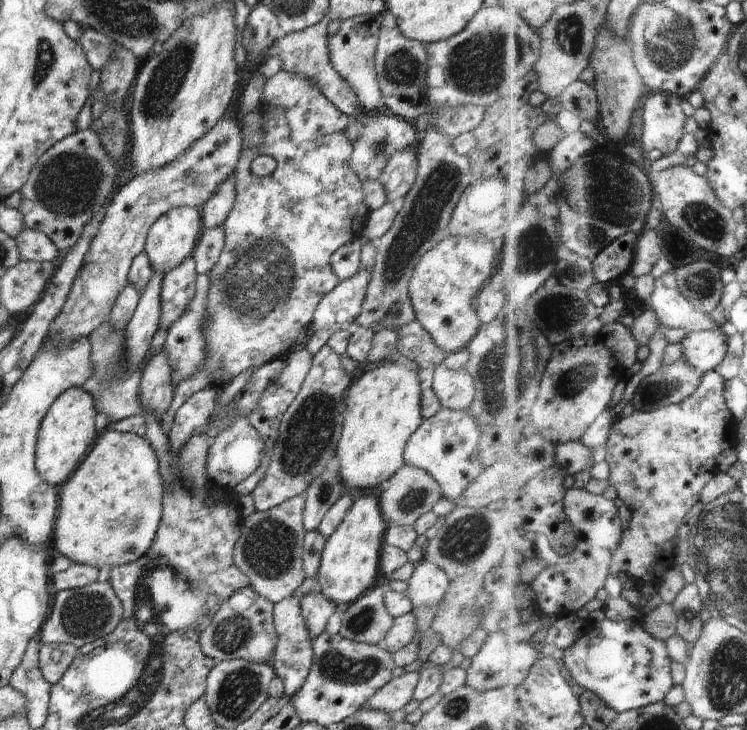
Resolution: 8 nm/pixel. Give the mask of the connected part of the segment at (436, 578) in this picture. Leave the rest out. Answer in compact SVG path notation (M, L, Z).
M422 559L414 564L414 573L408 580L405 594L412 600L413 608L420 606L424 608L424 606L434 606L443 600L452 585L444 570Z

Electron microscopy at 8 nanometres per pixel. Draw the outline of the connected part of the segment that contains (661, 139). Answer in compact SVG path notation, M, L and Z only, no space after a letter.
M658 92L654 94L646 108L646 134L644 148L648 152L660 148L664 154L672 154L678 150L680 140L686 136L686 112L682 108L682 100L674 94Z

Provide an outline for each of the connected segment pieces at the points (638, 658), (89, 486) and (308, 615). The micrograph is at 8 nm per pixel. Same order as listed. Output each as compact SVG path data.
M606 618L566 652L566 662L578 684L594 692L600 690L602 698L618 712L664 702L674 688L668 646L648 634L642 624L620 624Z
M107 429L73 476L57 488L53 553L98 568L121 566L144 556L162 517L164 484L159 468L156 452L146 438Z
M309 592L301 596L301 612L306 620L306 628L310 632L310 638L315 640L316 636L320 636L328 624L328 620L337 609L337 605L334 602L330 602L324 592L312 593Z

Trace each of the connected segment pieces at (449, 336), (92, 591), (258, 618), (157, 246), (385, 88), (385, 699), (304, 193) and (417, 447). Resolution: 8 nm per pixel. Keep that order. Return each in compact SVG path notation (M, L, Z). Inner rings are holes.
M446 233L432 250L426 250L420 256L414 268L407 290L415 320L447 355L465 349L481 329L482 323L474 303L484 282L494 272L494 242L496 240L484 240L482 236L452 236Z
M94 582L87 586L59 591L54 596L52 610L40 628L44 643L69 643L82 648L92 640L103 640L120 623L122 606L109 582Z
M251 585L234 592L228 600L222 602L220 609L212 615L212 622L207 624L200 634L200 638L198 638L200 650L216 663L233 659L243 659L254 663L271 663L274 658L274 648L277 644L276 628L273 622L273 606L274 604L268 598L258 596Z
M176 206L162 214L150 230L145 243L145 252L152 264L152 269L166 275L172 268L180 266L193 254L203 228L200 208L194 206Z
M389 12L380 14L380 36L375 53L378 88L386 111L413 124L420 115L432 113L427 98L427 52L424 44L400 32L396 18Z
M417 672L404 673L380 688L379 692L366 700L363 708L390 713L400 710L413 699L413 693L419 681Z
M265 107L262 126L267 141L260 148L241 150L234 174L235 204L224 220L225 244L216 266L207 275L210 289L206 296L206 324L204 324L204 350L206 362L196 374L176 384L172 403L160 421L166 436L172 430L172 422L178 408L196 392L206 387L232 382L238 374L260 368L278 357L285 358L291 351L300 332L311 328L312 320L322 298L332 292L340 280L330 268L331 257L340 246L361 238L369 209L364 203L362 184L349 168L353 146L344 132L336 132L312 141L294 144L284 109ZM266 155L276 160L276 170L269 176L254 176L250 165L254 159Z
M441 408L434 417L424 419L410 436L403 453L403 462L428 472L440 484L442 497L458 500L462 492L482 474L478 442L482 436L480 422L468 410Z

